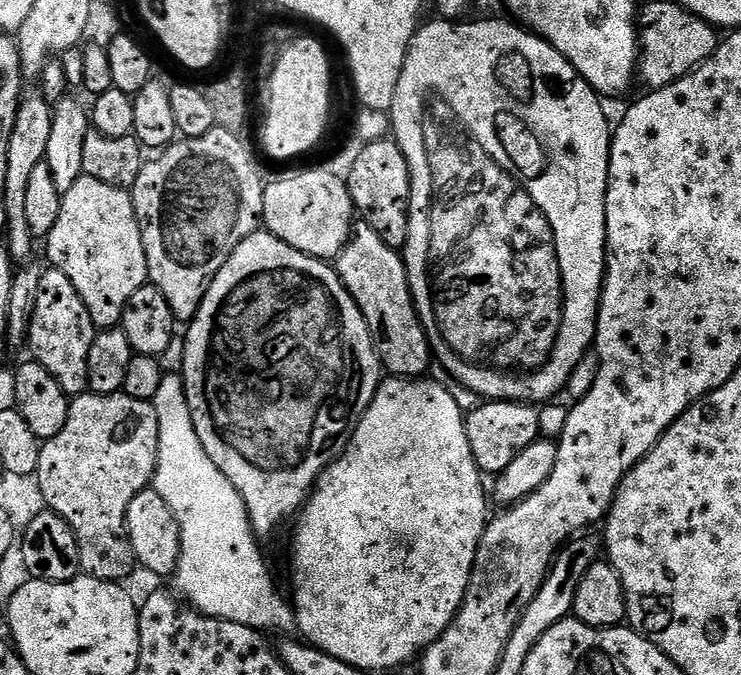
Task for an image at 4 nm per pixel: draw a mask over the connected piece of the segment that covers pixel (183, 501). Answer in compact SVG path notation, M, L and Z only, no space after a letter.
M164 374L150 403L158 414L154 487L158 494L162 494L162 502L170 506L180 531L175 591L191 607L207 616L238 622L265 634L295 633L295 607L276 594L272 572L260 553L261 541L252 531L242 494L238 494L234 482L210 462L210 454L206 454L198 430L194 430L183 375Z

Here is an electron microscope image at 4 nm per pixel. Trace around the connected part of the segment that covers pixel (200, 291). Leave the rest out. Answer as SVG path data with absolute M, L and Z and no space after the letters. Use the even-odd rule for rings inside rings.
M214 127L206 134L201 136L189 136L187 138L177 139L175 142L163 149L153 160L145 159L141 166L137 180L130 187L132 201L134 202L134 210L138 218L138 226L142 230L142 246L146 250L146 262L148 263L148 278L150 284L161 292L169 303L173 318L176 322L191 322L198 314L202 298L206 294L208 284L218 274L218 270L222 270L222 266L230 258L230 254L234 254L236 247L242 243L248 236L253 236L256 232L261 231L262 221L264 218L264 185L265 177L260 177L260 168L252 161L252 152L246 145L240 141L241 137L235 132L226 130L222 127Z

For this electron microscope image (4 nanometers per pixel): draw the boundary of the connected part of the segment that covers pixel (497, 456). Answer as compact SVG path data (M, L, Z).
M489 400L480 402L473 412L467 413L464 421L466 438L481 473L499 474L514 462L514 458L518 458L518 454L522 454L522 450L526 450L526 446L541 439L540 411L539 407L519 400Z

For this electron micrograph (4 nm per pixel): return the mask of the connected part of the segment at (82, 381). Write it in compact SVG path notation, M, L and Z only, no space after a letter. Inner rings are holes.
M45 267L42 282L38 285L38 298L34 302L26 344L29 349L32 347L34 360L50 372L69 398L83 396L89 391L87 359L97 333L96 323L90 318L82 298L78 298L78 290L74 290L74 282L70 282L62 270Z

